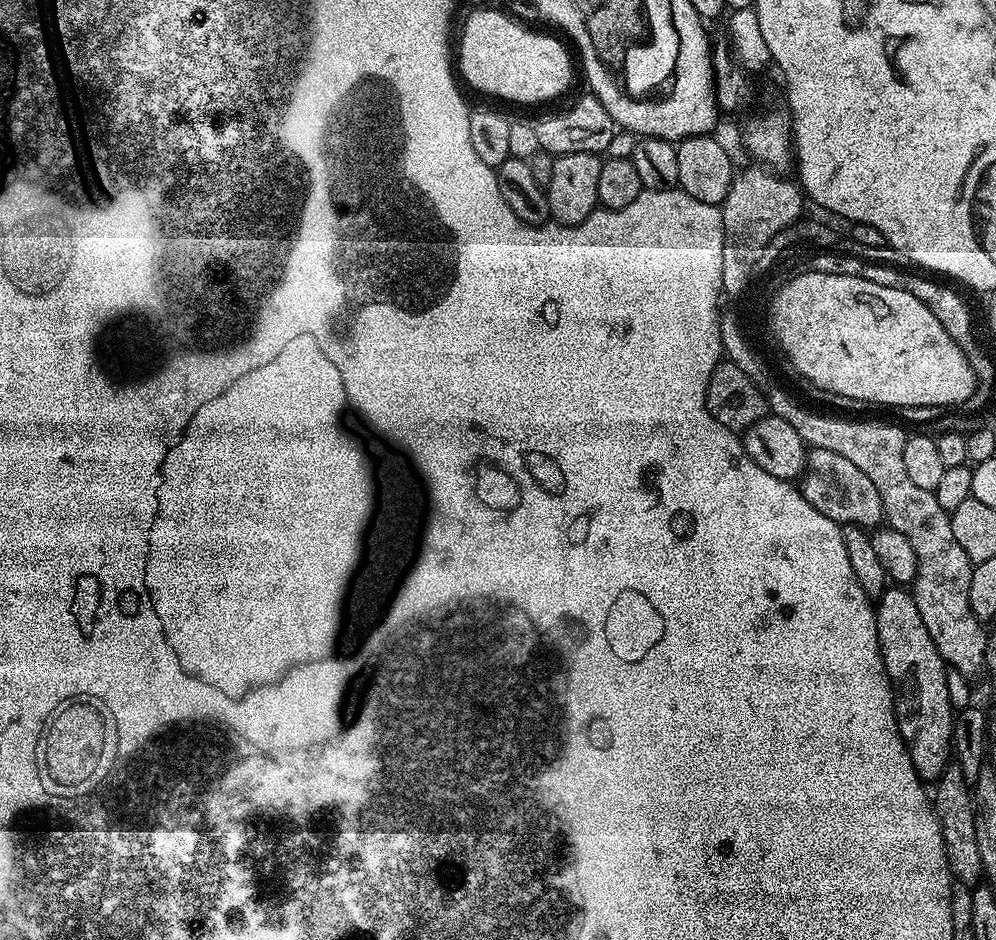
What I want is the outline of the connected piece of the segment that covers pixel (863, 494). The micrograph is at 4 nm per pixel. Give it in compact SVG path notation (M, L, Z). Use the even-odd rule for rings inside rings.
M812 448L809 451L805 472L798 487L806 502L810 502L820 514L841 526L856 524L866 530L872 530L879 527L885 519L884 504L874 482L853 462L832 450Z

